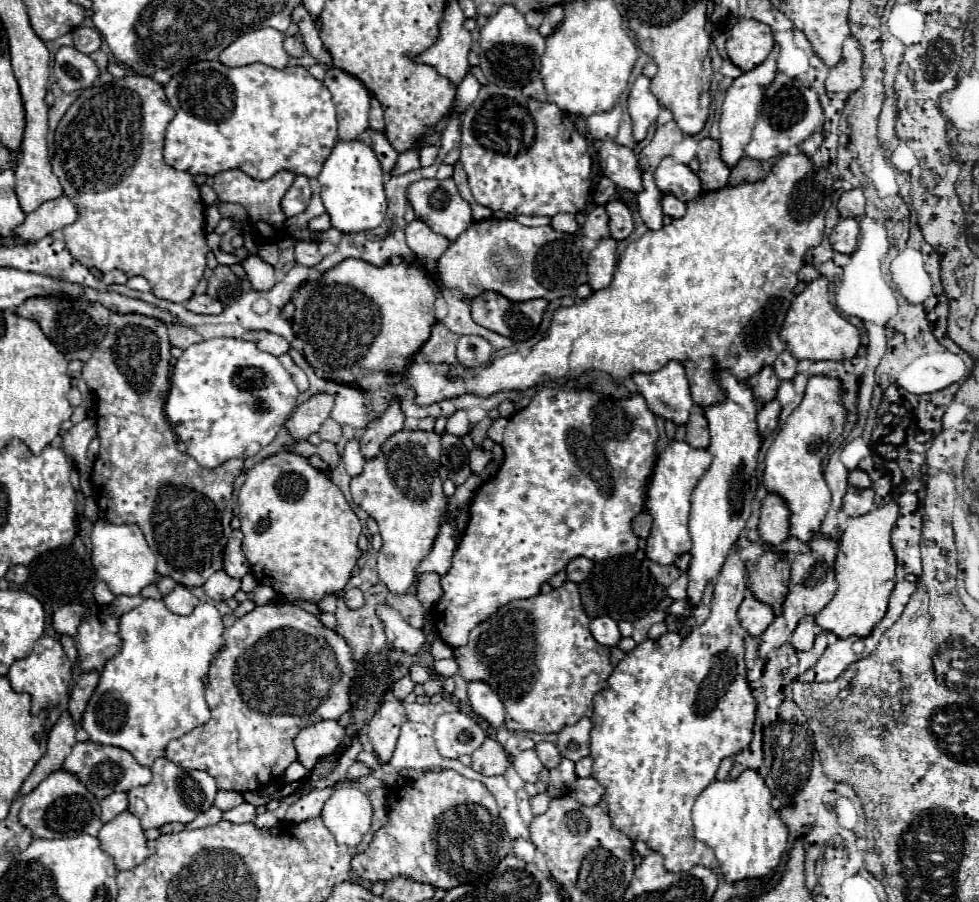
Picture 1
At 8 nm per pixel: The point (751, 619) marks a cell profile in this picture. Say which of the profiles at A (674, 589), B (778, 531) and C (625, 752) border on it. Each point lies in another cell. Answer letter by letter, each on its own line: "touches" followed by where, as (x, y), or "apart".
A: apart
B: apart
C: touches (737, 612)

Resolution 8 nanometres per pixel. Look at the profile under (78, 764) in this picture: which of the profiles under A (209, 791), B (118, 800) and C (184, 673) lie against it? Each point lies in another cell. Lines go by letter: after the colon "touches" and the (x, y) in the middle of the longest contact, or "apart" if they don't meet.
A: touches (145, 784)
B: touches (114, 792)
C: touches (121, 748)

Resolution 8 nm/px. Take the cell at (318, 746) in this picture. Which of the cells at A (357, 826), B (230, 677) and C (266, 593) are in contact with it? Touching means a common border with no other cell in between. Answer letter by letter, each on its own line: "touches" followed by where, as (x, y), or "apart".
A: apart
B: touches (303, 728)
C: apart

